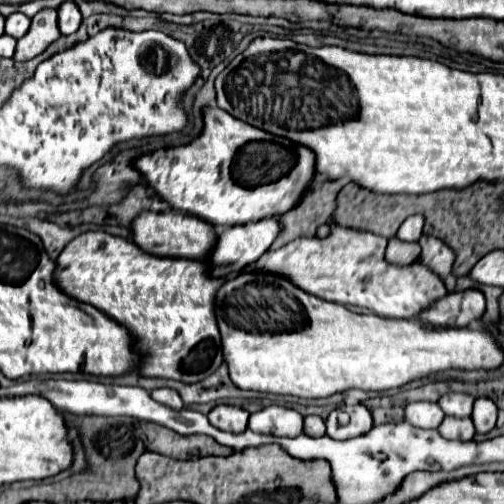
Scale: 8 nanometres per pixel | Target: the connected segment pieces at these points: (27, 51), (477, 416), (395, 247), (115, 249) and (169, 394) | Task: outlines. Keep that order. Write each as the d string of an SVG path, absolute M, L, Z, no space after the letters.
M41 9L33 19L29 31L17 39L17 49L13 59L15 61L27 61L35 55L43 53L45 47L61 37L61 31L57 27L57 13L55 9Z
M479 397L473 405L471 419L473 419L473 425L475 425L477 433L489 433L495 427L495 421L497 421L495 403L487 397Z
M397 237L389 239L387 261L391 261L391 263L399 263L399 265L413 263L415 259L419 259L419 253L421 253L421 249L417 243L407 243L407 241L401 241Z
M89 231L75 237L59 255L55 279L59 287L77 301L89 303L111 319L123 323L135 337L135 349L143 357L139 375L165 377L183 383L197 383L209 377L223 363L223 347L219 327L215 323L215 293L223 285L223 277L211 277L209 263L181 257L157 257L139 249L133 241L109 235L105 231Z
M163 387L163 389L153 389L153 391L151 391L151 397L153 397L155 401L171 407L171 409L181 409L181 407L183 407L183 401L181 401L181 397L179 397L179 393L177 393L175 389L167 389L167 387Z

